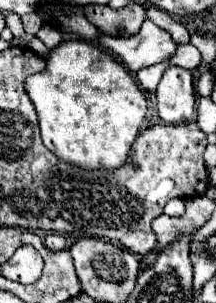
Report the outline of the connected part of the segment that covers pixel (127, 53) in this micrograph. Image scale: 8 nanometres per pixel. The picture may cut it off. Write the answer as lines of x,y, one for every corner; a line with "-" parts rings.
146,19
142,29
130,37
100,35
100,45
124,61
132,73
138,73
154,63
162,63
176,51
176,43
172,41
170,33
156,27
150,19

